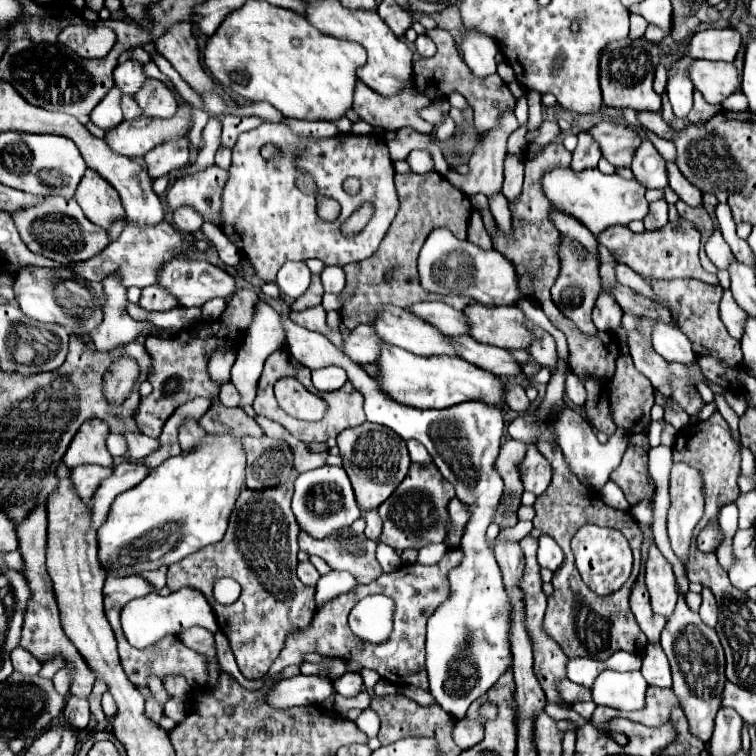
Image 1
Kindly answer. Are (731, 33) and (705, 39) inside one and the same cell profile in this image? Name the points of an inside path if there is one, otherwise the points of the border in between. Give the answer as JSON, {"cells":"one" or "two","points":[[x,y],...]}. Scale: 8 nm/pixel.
{"cells":"one","points":[[718,36]]}

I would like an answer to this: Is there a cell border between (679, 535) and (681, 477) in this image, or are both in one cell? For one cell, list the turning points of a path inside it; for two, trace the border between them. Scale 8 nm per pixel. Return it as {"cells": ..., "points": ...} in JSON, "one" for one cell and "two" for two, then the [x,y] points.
{"cells":"one","points":[[692,506]]}

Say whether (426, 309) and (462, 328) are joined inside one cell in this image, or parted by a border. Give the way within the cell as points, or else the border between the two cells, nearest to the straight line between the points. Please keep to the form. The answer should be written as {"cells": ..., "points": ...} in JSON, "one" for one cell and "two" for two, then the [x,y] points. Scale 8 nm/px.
{"cells":"one","points":[[444,318]]}

